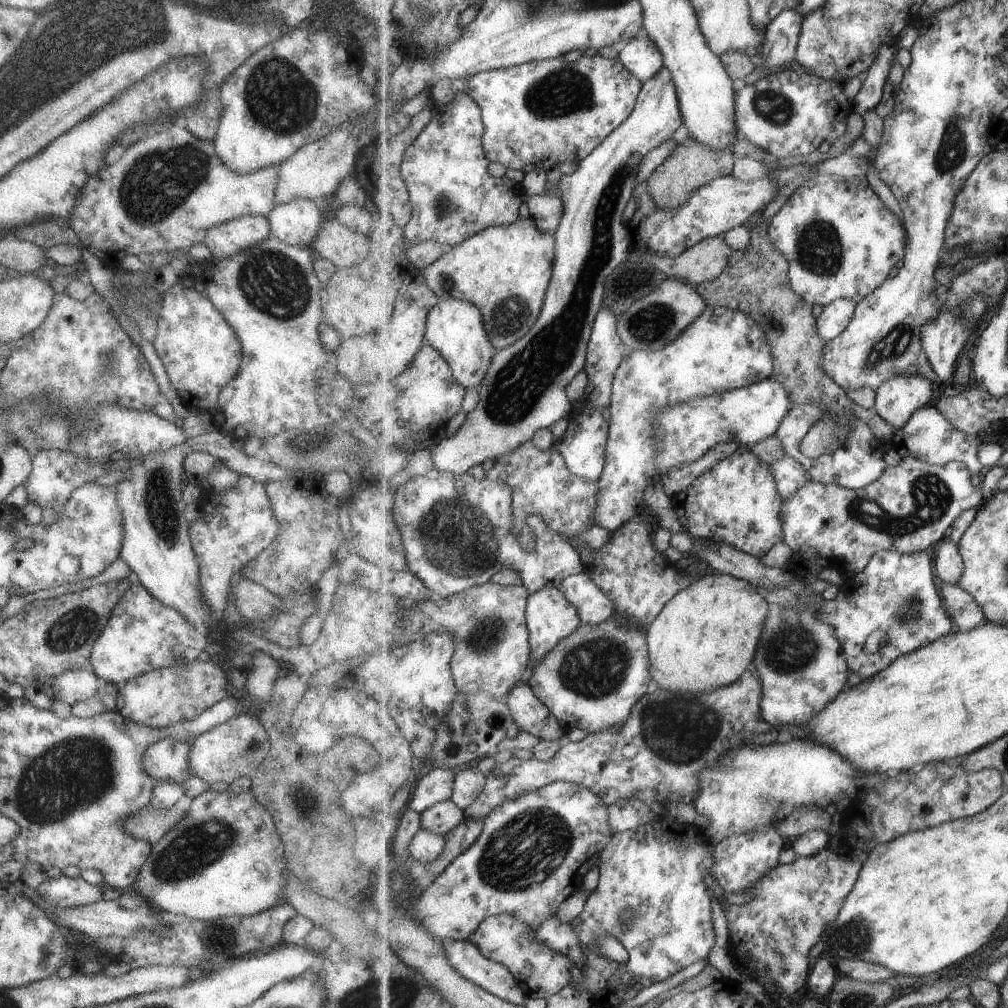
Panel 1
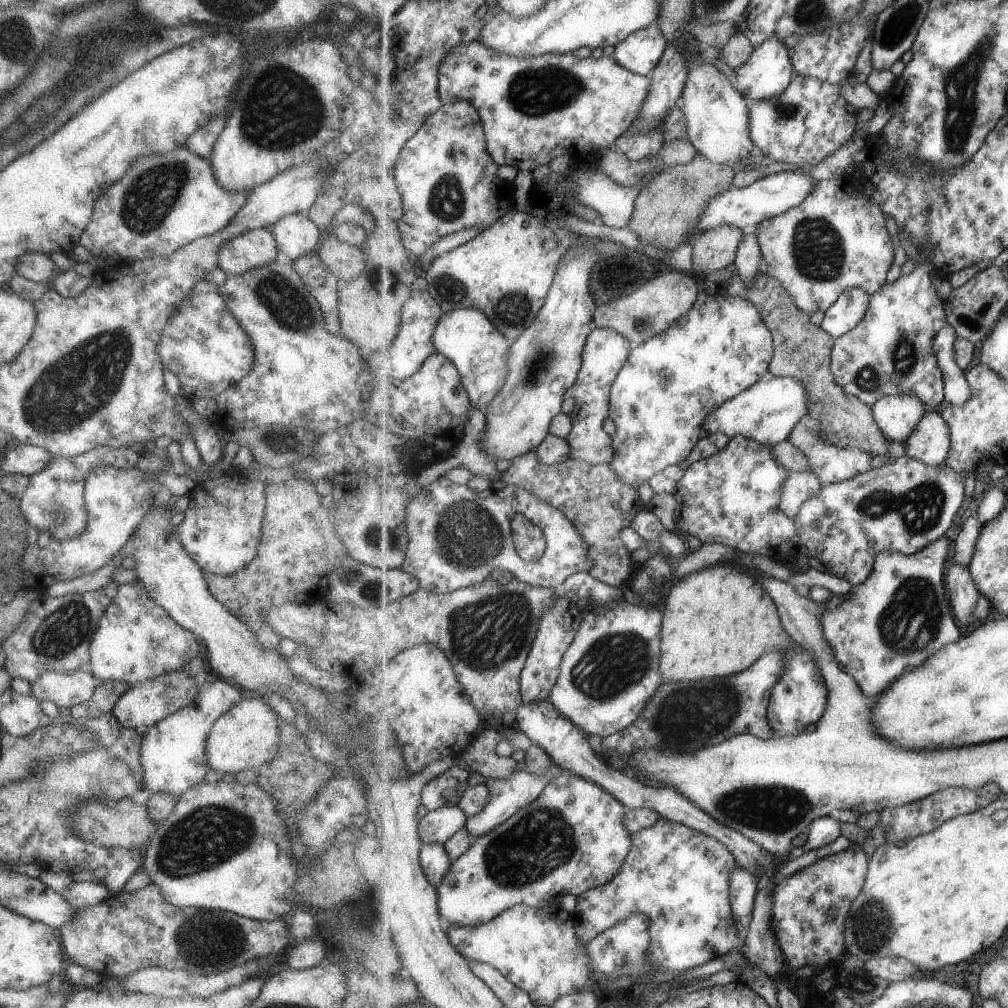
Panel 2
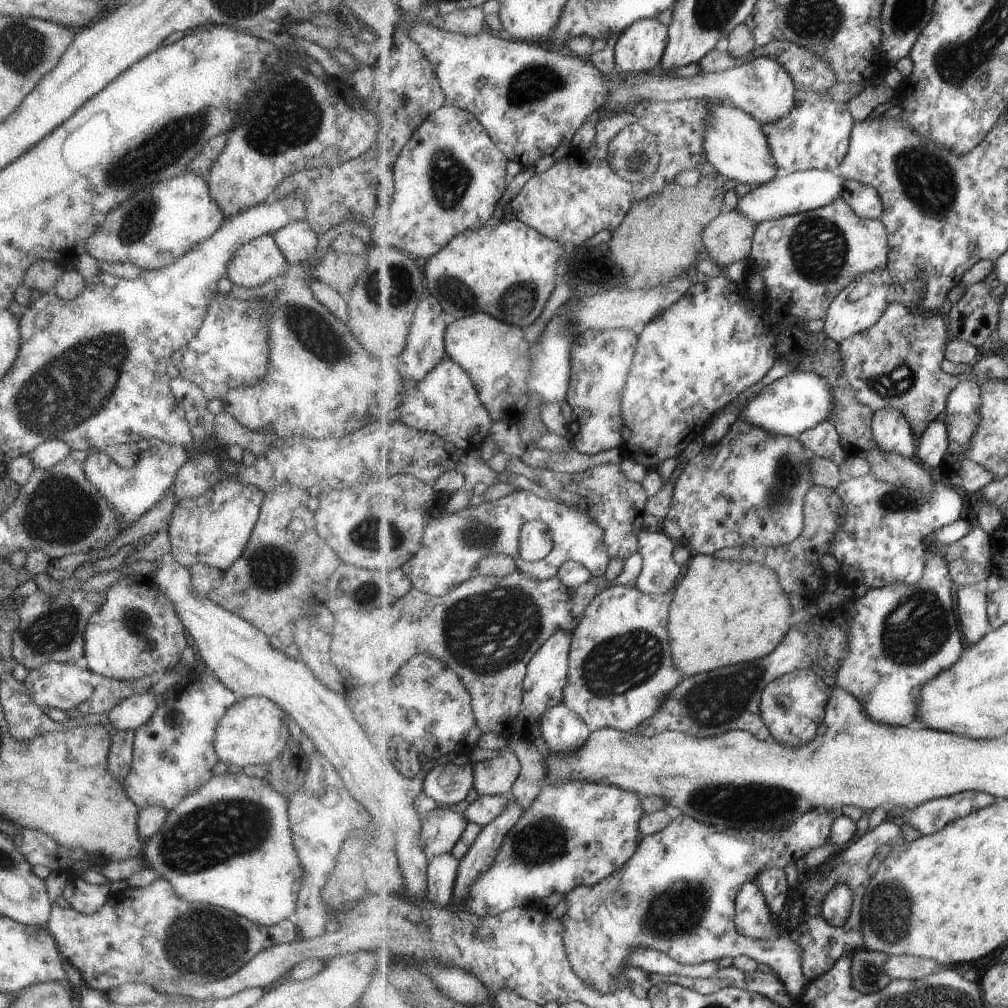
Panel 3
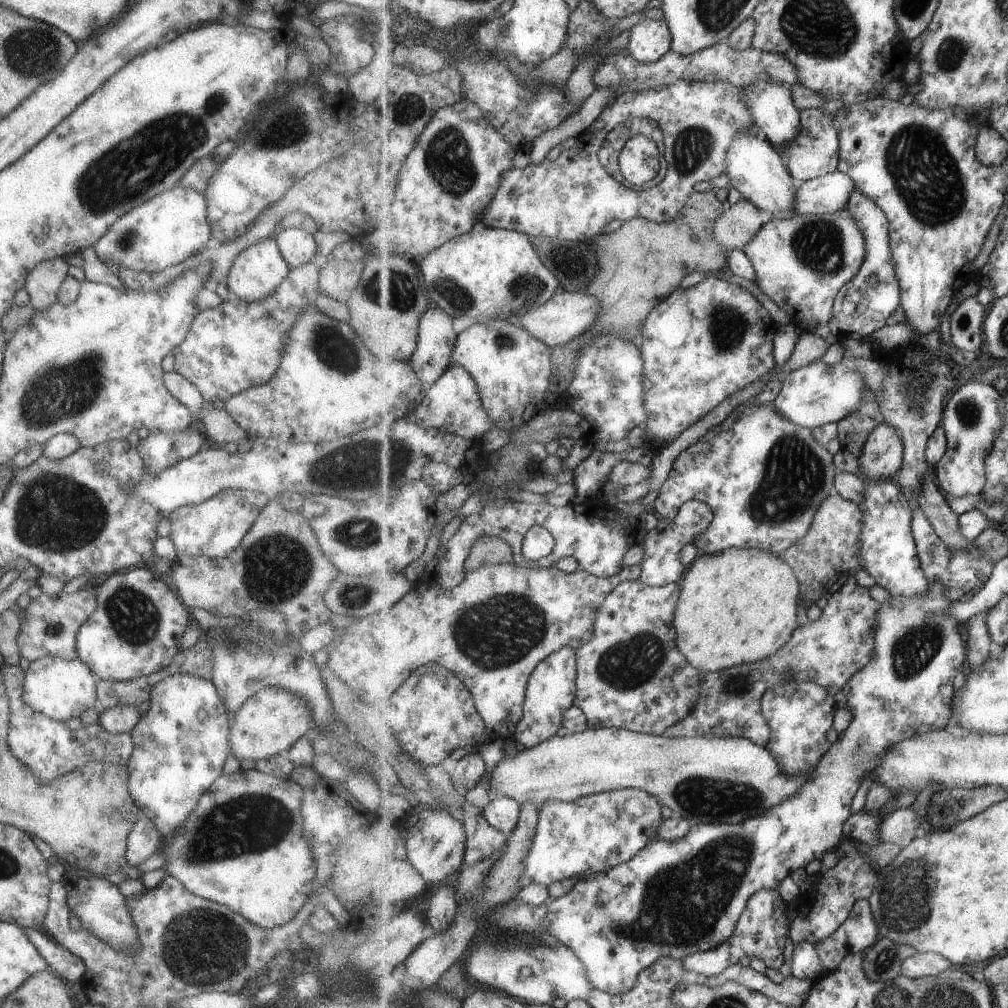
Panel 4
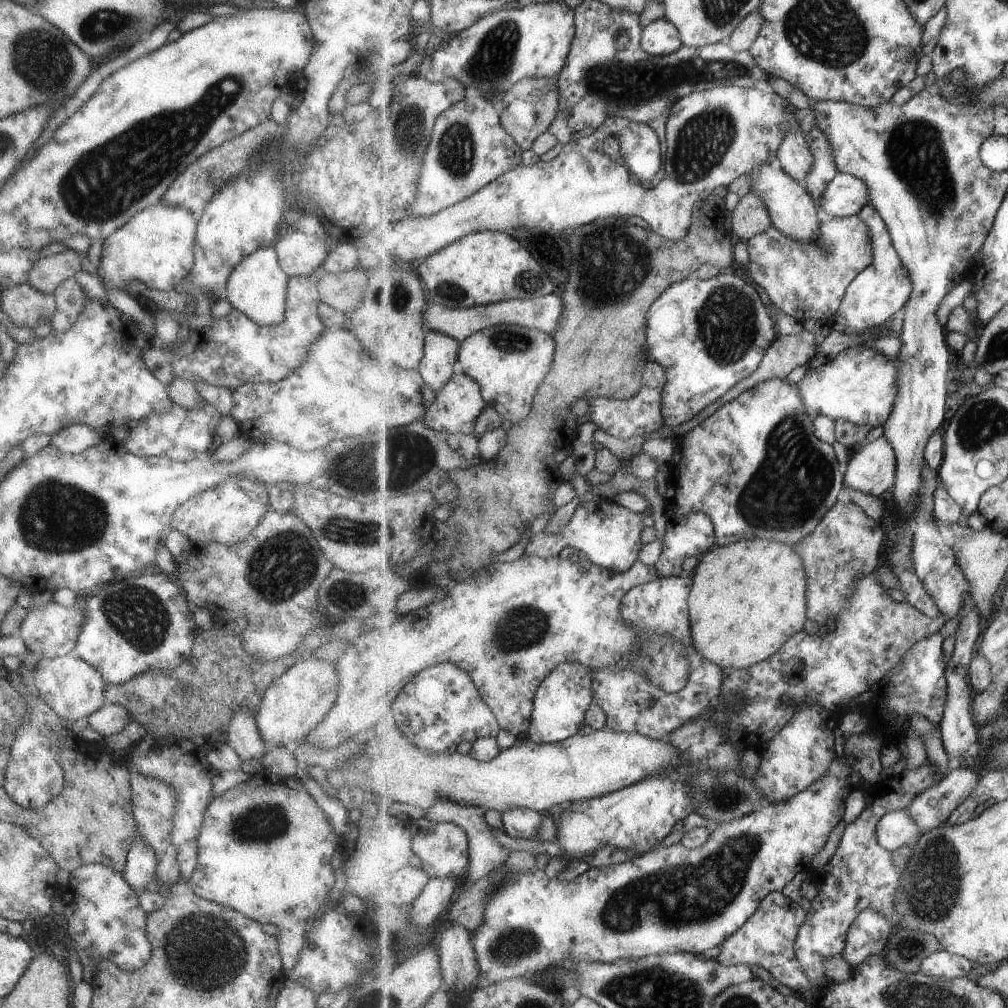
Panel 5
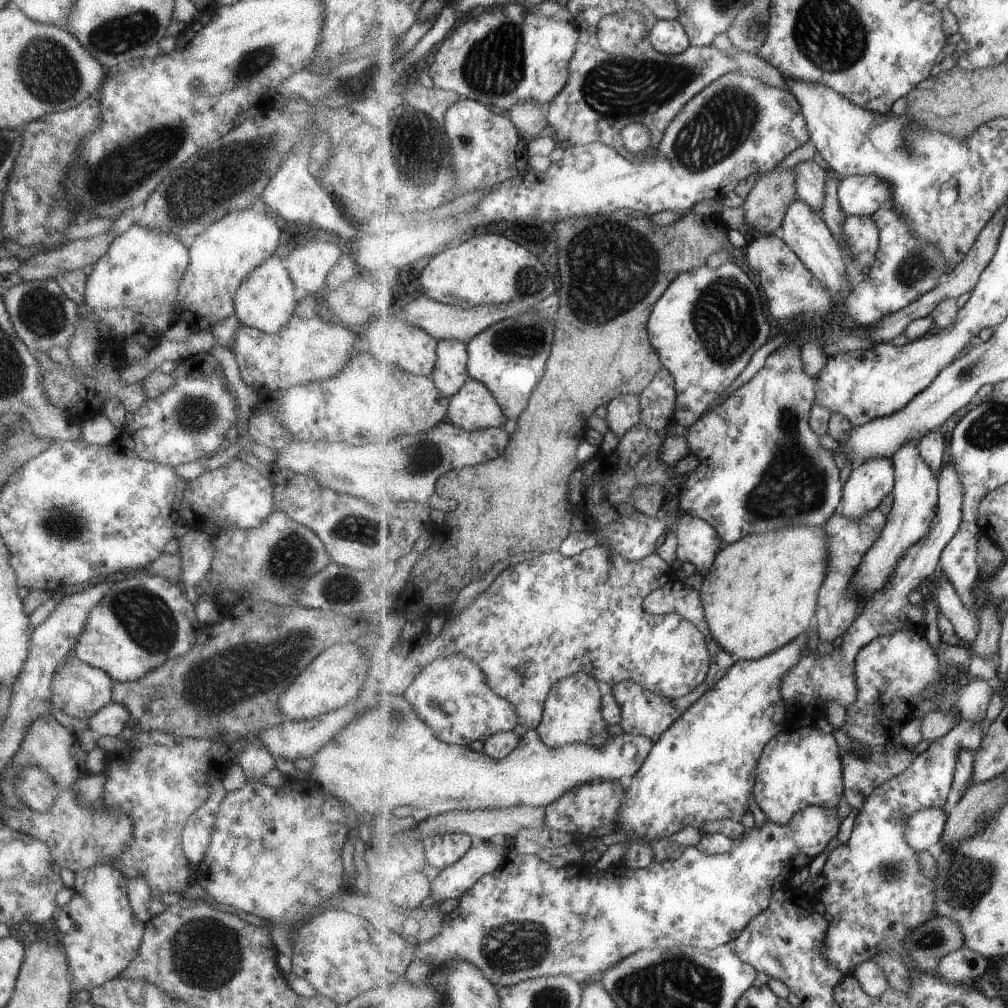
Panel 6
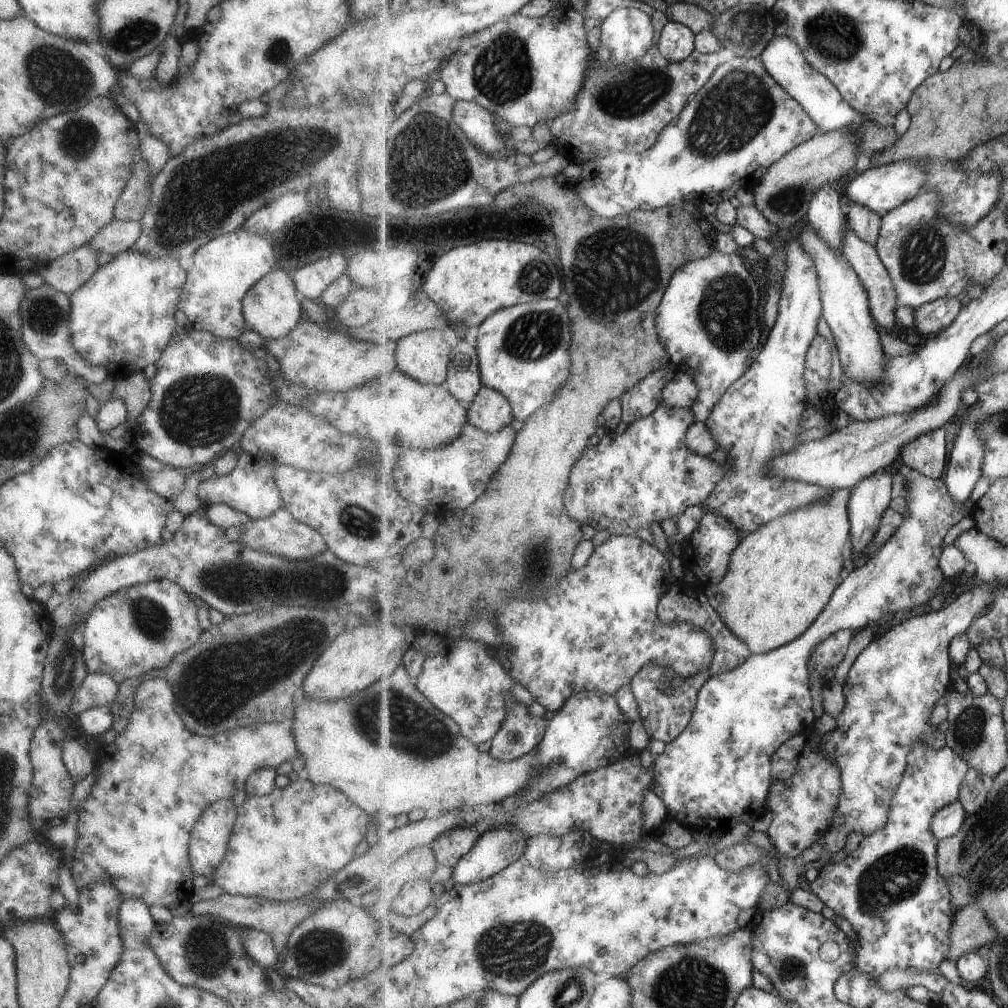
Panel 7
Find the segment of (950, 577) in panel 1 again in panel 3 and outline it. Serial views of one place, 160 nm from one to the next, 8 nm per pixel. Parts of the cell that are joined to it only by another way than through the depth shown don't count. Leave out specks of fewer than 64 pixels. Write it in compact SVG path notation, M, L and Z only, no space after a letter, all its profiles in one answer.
M985 586L957 589L957 612L967 646L977 644L993 630L988 617L988 594Z

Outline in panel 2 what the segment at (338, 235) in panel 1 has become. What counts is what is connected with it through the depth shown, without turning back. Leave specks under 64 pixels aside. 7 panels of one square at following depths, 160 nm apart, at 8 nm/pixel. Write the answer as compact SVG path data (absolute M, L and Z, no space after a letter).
M331 233L320 236L315 248L321 264L339 281L355 278L365 266L360 247L354 247L337 240Z

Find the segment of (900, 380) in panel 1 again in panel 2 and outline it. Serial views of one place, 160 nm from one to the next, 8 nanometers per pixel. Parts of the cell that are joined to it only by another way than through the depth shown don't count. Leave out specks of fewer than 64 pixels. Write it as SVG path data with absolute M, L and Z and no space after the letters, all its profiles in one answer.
M896 394L880 398L873 406L878 427L888 440L905 444L927 413L920 398Z

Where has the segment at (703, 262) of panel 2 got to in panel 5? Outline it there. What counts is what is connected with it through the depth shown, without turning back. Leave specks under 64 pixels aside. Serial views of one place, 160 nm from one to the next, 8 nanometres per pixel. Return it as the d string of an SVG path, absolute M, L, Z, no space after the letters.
M755 191L741 196L732 211L730 234L735 240L748 241L774 226L772 214L765 199Z

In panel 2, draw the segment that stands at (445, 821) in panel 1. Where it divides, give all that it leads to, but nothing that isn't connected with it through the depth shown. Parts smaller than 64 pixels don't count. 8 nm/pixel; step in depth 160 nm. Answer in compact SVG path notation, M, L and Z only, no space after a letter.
M447 805L429 811L420 819L420 837L428 845L444 845L461 829L466 828L468 816L458 805Z

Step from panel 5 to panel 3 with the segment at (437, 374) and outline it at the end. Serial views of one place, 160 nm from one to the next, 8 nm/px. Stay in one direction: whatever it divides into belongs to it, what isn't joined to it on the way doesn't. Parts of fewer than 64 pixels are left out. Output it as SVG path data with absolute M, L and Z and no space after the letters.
M427 293L417 308L412 328L408 336L408 346L396 360L398 368L409 383L415 383L427 378L427 375L448 356L446 351L446 333L450 318L446 315L437 297Z

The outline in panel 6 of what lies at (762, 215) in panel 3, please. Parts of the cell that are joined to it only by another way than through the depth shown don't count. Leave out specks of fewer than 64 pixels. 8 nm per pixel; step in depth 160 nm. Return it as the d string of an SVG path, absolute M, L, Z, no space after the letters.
M849 176L841 179L838 185L838 198L845 216L873 216L881 208L893 205L893 190L879 176Z

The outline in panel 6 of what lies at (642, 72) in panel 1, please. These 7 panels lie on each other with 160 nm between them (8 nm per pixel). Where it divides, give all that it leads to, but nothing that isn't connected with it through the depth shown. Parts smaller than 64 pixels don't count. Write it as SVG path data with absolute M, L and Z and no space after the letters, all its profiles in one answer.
M658 20L647 38L653 48L668 56L681 55L692 46L688 32L680 20Z

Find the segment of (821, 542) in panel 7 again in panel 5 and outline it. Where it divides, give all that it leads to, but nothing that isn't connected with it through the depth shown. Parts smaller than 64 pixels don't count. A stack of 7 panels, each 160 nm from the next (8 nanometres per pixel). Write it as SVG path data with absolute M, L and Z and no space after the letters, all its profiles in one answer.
M767 539L740 540L727 546L715 546L698 560L694 569L694 582L689 595L690 617L692 618L693 646L706 659L720 664L726 669L748 669L757 663L771 658L793 635L800 633L805 628L808 618L808 574L804 565L804 558L798 553L795 545L785 541Z

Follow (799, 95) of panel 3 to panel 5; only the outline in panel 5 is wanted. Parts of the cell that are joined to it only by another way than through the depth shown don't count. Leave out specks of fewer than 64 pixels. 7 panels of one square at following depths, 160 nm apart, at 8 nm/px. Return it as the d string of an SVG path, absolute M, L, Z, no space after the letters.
M816 126L809 134L808 143L816 162L813 165L813 170L809 173L805 185L813 200L819 206L827 188L830 187L830 182L840 172L828 139Z

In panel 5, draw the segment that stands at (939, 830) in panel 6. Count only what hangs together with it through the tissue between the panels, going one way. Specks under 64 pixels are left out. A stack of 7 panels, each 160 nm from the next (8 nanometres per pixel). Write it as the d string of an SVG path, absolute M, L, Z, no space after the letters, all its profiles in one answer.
M907 809L885 815L878 827L878 841L893 852L903 846L915 846L924 834Z

